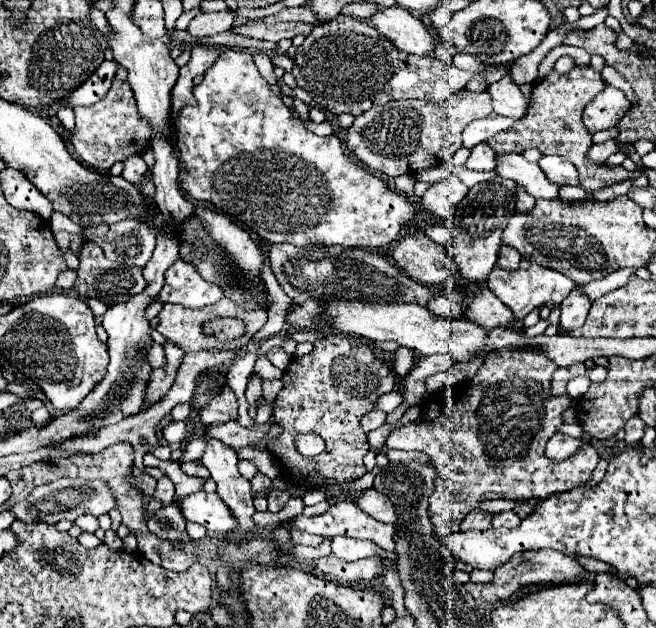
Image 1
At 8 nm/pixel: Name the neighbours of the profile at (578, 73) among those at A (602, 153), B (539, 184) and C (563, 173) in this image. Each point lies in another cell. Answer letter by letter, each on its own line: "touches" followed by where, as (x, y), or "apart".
A: touches (590, 158)
B: touches (509, 152)
C: touches (568, 159)

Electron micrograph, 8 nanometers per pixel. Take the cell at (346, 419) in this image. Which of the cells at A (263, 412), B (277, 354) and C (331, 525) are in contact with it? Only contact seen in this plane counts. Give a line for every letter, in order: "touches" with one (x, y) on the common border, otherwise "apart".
A: touches (267, 419)
B: touches (287, 365)
C: apart

